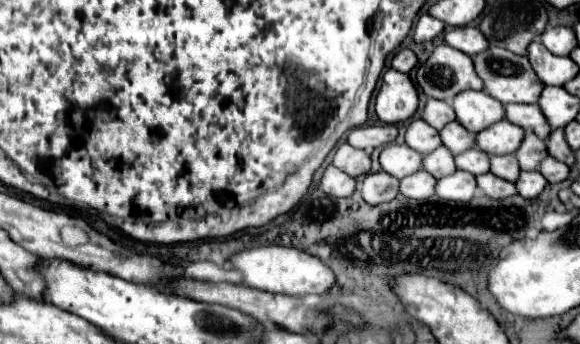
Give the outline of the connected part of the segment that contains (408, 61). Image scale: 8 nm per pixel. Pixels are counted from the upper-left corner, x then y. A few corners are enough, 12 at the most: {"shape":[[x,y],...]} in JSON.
{"shape":[[400,49],[392,67],[410,73],[418,59],[410,49]]}

